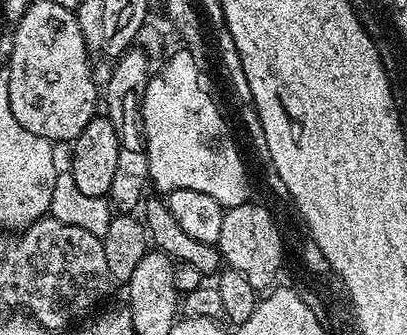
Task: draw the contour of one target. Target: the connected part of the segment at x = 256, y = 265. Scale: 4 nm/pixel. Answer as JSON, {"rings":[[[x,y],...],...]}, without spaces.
{"rings":[[[250,200],[225,210],[223,228],[215,245],[228,269],[243,272],[243,276],[247,276],[251,283],[251,288],[265,292],[276,283],[273,281],[276,280],[277,273],[281,270],[281,261],[285,258],[285,242],[281,239],[281,230],[277,227],[272,212],[265,206],[256,206],[255,202]]]}

